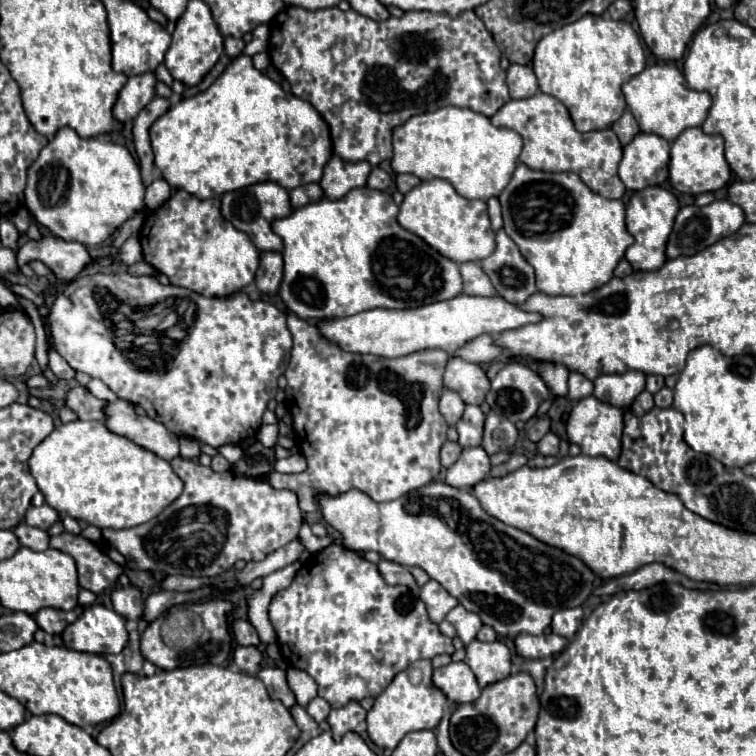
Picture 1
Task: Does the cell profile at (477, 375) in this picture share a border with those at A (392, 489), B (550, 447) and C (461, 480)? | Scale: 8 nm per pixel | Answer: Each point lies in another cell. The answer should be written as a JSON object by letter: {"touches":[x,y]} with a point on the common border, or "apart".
{"A":{"touches":[444,372]},"B":"apart","C":"apart"}

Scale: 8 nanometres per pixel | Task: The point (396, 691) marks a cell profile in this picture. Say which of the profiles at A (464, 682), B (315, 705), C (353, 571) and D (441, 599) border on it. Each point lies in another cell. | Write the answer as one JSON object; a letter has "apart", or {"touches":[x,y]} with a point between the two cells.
{"A":{"touches":[438,688]},"B":"apart","C":{"touches":[399,672]},"D":"apart"}

